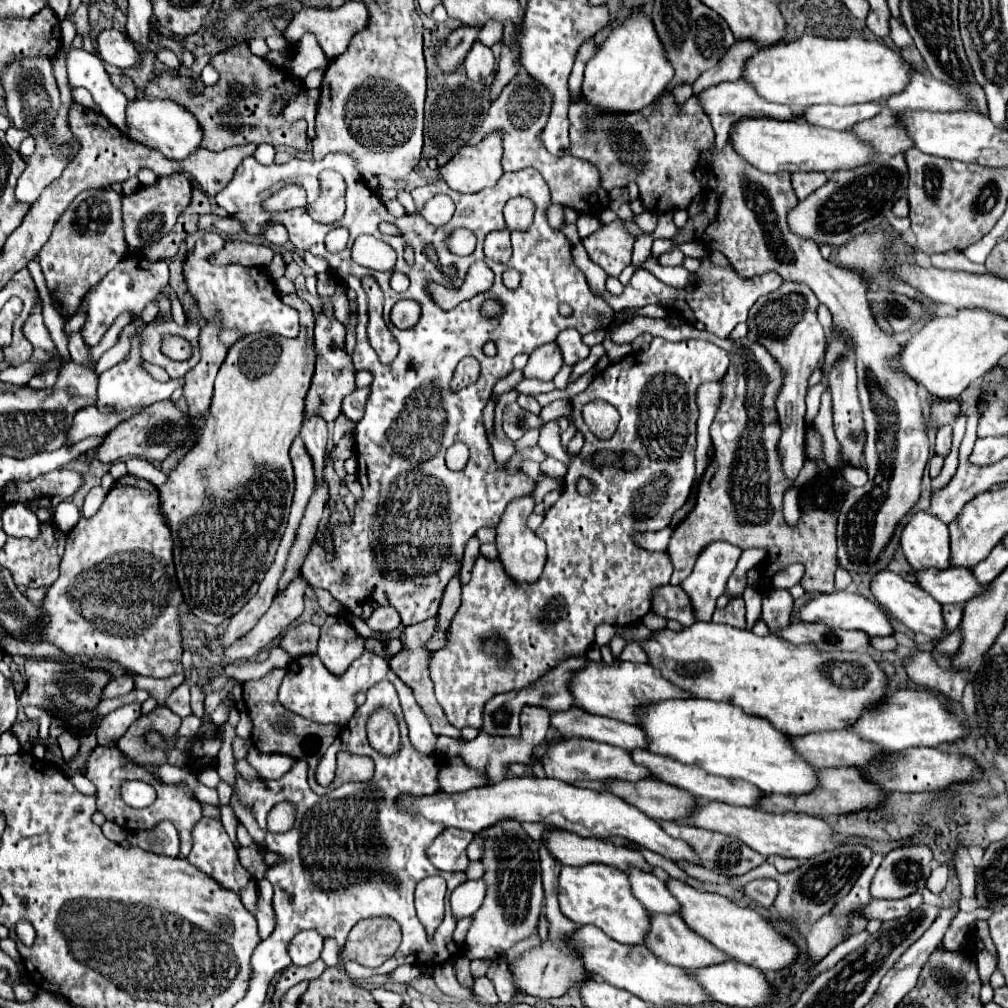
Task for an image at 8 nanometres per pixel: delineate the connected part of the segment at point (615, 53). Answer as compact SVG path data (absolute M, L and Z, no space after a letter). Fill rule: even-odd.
M649 9L633 11L625 17L625 23L613 27L605 43L597 47L595 55L585 65L583 95L587 103L601 111L639 111L649 105L673 79L673 65L665 59L665 47L653 31Z

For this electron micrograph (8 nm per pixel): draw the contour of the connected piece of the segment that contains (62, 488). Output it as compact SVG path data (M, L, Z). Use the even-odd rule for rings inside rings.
M67 467L39 475L37 479L29 483L19 483L19 491L11 497L15 501L25 503L29 509L37 511L39 507L55 511L57 503L61 503L65 497L71 497L77 487L81 485L81 475L77 471L71 471Z

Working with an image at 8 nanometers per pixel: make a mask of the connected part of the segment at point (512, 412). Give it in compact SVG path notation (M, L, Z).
M509 403L505 407L505 415L503 415L503 427L525 427L523 431L527 431L529 427L543 427L543 419L541 415L535 415L527 409L521 409L519 403Z

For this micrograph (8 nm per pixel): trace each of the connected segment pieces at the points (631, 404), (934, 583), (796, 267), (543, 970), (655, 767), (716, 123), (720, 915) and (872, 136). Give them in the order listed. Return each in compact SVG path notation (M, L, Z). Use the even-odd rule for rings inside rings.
M655 337L653 343L651 343L651 347L649 347L647 351L629 353L629 355L623 357L621 361L609 365L605 371L601 371L599 375L595 375L595 379L591 381L591 385L589 385L583 393L579 393L579 395L575 395L575 397L571 399L571 419L573 419L575 427L583 433L585 445L583 445L581 453L579 453L577 457L571 459L571 467L569 467L569 471L567 471L567 475L565 475L565 485L563 485L561 497L559 497L557 503L547 511L543 523L541 523L539 529L535 531L535 533L537 533L539 537L543 537L545 543L547 543L547 563L545 563L545 569L543 569L541 577L539 577L535 583L517 583L515 579L511 579L511 577L505 573L503 563L501 563L499 559L493 559L493 561L491 561L491 559L479 555L477 561L475 561L475 567L473 567L471 581L463 587L463 601L461 601L461 607L459 607L459 611L455 613L455 617L453 617L453 621L451 621L451 627L449 627L449 643L447 643L445 649L435 651L435 655L433 655L433 659L431 659L431 679L433 679L433 683L435 683L435 695L437 695L437 701L439 701L439 705L443 707L443 711L445 711L445 715L447 715L447 719L449 719L451 725L455 725L457 729L467 727L467 725L479 729L481 723L483 723L483 719L481 719L483 705L485 705L495 693L525 689L525 687L529 687L531 683L535 683L537 679L541 679L547 671L551 671L551 669L557 667L559 663L563 663L565 659L583 657L583 655L587 653L587 649L589 649L589 647L593 645L593 641L595 641L595 635L593 635L593 633L595 633L595 627L597 627L599 623L609 623L609 625L629 625L629 623L637 623L637 621L641 621L643 615L651 609L649 605L651 605L653 591L655 591L657 587L669 583L671 573L673 573L673 563L671 563L671 559L669 559L669 555L667 555L665 551L655 553L655 551L641 549L641 547L635 543L633 535L635 535L635 531L641 531L641 533L643 533L643 531L661 531L661 529L665 529L665 527L671 523L673 513L685 505L685 501L687 501L687 497L689 497L689 493L691 493L693 481L695 481L695 425L697 425L697 401L695 401L695 399L697 399L697 387L699 387L701 383L720 382L721 379L725 377L725 371L727 371L729 363L730 359L727 357L727 353L725 353L721 347L717 347L717 345L709 343L709 341L703 341L703 339L689 339L689 341L679 341L679 343L667 343L663 337ZM593 399L607 399L607 401L609 401L615 409L619 409L619 413L621 413L619 427L617 427L615 435L613 435L611 439L607 439L607 441L597 439L597 437L587 429L587 425L585 425L583 419L581 419L581 409L583 409L583 405L589 403L589 401L593 401ZM601 449L603 449L603 451L611 451L611 453L619 453L619 455L623 455L623 453L633 453L633 455L639 459L639 465L637 465L633 471L615 469L615 467L609 467L609 465L595 467L595 465L593 465L593 455L599 453ZM581 475L591 477L591 481L597 485L597 487L595 487L595 493L591 493L589 497L579 495L577 489L575 489L575 477L581 477ZM495 633L497 633L499 637L503 637L503 639L507 641L507 645L509 645L511 657L509 657L507 663L497 663L493 657L487 657L487 655L481 651L481 641L483 641L485 637L489 637L489 635L495 635Z
M933 567L921 569L921 571L913 571L913 577L917 585L921 585L941 605L965 603L987 589L987 585L977 583L971 569L963 569L963 567L949 567L945 571L937 571Z
M731 145L721 153L713 151L713 165L709 175L721 187L721 201L717 209L717 225L711 223L707 213L689 219L681 235L677 235L674 248L659 257L659 265L682 266L685 258L677 245L683 241L701 239L709 249L723 251L741 277L755 277L769 271L779 271L783 281L805 283L817 299L833 313L833 327L841 329L855 347L859 399L863 405L867 445L865 469L869 481L865 487L851 489L845 495L841 515L837 521L837 559L847 571L865 573L877 559L895 525L919 499L919 485L923 469L929 461L929 437L923 417L923 407L917 395L917 383L887 367L887 359L901 351L899 343L885 335L869 309L865 293L869 291L859 271L851 271L823 259L819 245L811 239L793 235L787 225L787 213L799 203L793 193L789 173L763 173L747 165Z
M539 841L539 859L541 859L543 889L545 889L545 915L551 921L549 941L543 943L541 949L531 949L531 951L523 953L515 963L509 965L509 969L513 971L517 989L521 989L527 995L549 999L549 997L565 995L569 987L575 987L589 973L585 971L581 961L571 955L571 951L565 945L565 935L569 935L573 929L577 929L577 925L569 923L569 919L565 919L565 915L561 915L561 909L557 903L557 875L563 865L557 863L557 859L553 859L553 855L549 855L549 851L545 851L545 843L541 843L541 841Z
M647 749L631 751L631 755L633 755L633 761L635 761L635 763L641 763L643 767L649 767L649 773L651 773L653 779L659 779L659 781L663 781L663 783L669 783L669 785L681 787L683 791L691 793L695 799L723 801L723 803L729 803L729 805L747 805L747 807L755 807L755 801L763 795L757 787L753 787L753 785L747 783L747 781L709 775L709 773L705 773L705 771L699 769L699 767L683 765L683 763L679 763L679 761L675 761L675 759L667 759L667 757L663 757L663 755L649 753Z
M743 79L717 83L717 85L709 87L707 91L697 93L697 97L699 97L699 101L701 101L703 111L709 115L713 129L715 129L715 147L718 151L722 150L726 145L731 125L733 125L735 121L743 119L743 117L773 117L773 119L789 121L789 119L795 119L795 117L801 115L801 111L793 111L793 109L789 109L787 105L767 103L767 101L761 99L761 97L755 93L755 89L753 89L749 83L745 83Z
M673 877L667 879L667 889L679 901L679 905L681 905L679 915L683 917L687 927L691 931L695 931L697 935L701 935L703 939L707 939L713 947L717 947L731 959L741 961L741 963L751 965L761 971L777 971L795 961L797 947L787 937L779 935L773 929L773 925L767 919L763 919L757 911L753 911L749 907L739 907L737 903L729 901L727 897L723 897L719 893L699 891L699 889L687 885L685 881L673 879Z
M883 109L873 119L855 123L851 129L857 131L857 135L861 135L861 139L865 139L865 143L869 143L879 155L897 155L913 147L913 141L889 109Z

